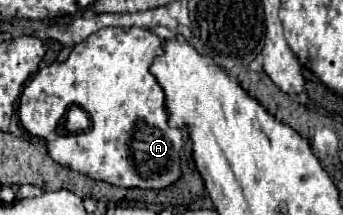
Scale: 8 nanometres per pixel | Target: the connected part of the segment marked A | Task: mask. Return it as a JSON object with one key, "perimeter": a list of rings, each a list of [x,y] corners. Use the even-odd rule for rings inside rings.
{"perimeter":[[[101,28],[77,44],[65,62],[55,62],[41,68],[33,80],[25,84],[19,98],[19,120],[23,128],[29,134],[47,140],[49,154],[57,164],[87,174],[95,180],[113,182],[115,186],[123,188],[137,186],[155,190],[173,184],[181,174],[179,152],[183,146],[183,132],[169,128],[163,90],[157,84],[155,76],[149,72],[153,58],[159,54],[161,38],[145,28]],[[69,106],[81,106],[89,114],[91,128],[87,132],[77,132],[73,136],[63,136],[57,132]]]}

